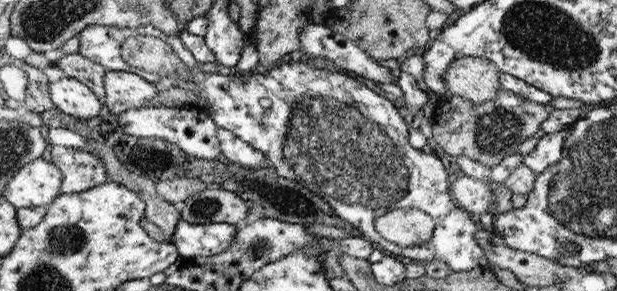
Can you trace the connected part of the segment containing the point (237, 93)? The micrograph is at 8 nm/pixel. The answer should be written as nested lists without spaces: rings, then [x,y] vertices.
[[[146,24],[141,28],[112,28],[105,25],[93,25],[85,28],[79,34],[79,53],[86,58],[103,64],[109,71],[133,72],[153,82],[160,91],[175,87],[183,87],[188,90],[201,93],[207,99],[204,108],[221,129],[233,133],[236,138],[243,140],[249,147],[261,151],[279,176],[294,180],[308,188],[311,192],[319,194],[331,209],[350,222],[361,233],[369,236],[372,242],[377,242],[374,222],[382,215],[396,209],[417,208],[429,214],[435,223],[432,237],[423,246],[407,248],[391,248],[391,246],[379,246],[381,250],[389,250],[393,254],[401,256],[406,261],[419,263],[432,260],[444,260],[449,264],[451,271],[471,271],[479,266],[488,266],[488,257],[484,249],[477,244],[476,232],[478,226],[475,217],[460,208],[451,197],[450,185],[453,176],[447,170],[447,161],[436,155],[426,154],[409,145],[409,134],[413,130],[413,124],[409,119],[405,120],[407,112],[403,108],[397,108],[389,96],[381,96],[377,88],[369,88],[369,84],[362,84],[361,80],[350,79],[340,72],[327,72],[325,68],[305,66],[305,64],[292,63],[281,64],[277,68],[265,72],[265,74],[237,73],[234,76],[223,76],[205,72],[203,64],[199,63],[196,56],[187,48],[184,40],[179,35],[169,35],[166,39],[176,48],[180,57],[198,77],[198,82],[171,77],[163,77],[153,74],[143,68],[130,66],[124,57],[124,42],[133,35],[149,34],[150,36],[164,36],[164,32],[152,24]]]

